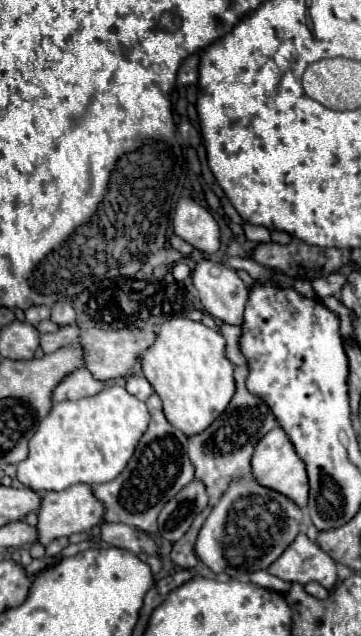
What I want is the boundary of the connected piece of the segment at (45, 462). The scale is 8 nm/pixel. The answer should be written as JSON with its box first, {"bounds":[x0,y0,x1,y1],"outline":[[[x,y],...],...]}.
{"bounds":[18,385,150,491],"outline":[[[108,385],[104,391],[92,397],[76,399],[76,401],[60,401],[54,403],[52,411],[44,421],[40,421],[38,431],[28,441],[28,457],[18,463],[18,481],[34,491],[64,491],[76,483],[100,485],[116,479],[126,463],[130,461],[140,437],[144,435],[150,423],[150,413],[142,401],[132,397],[120,385]]]}

